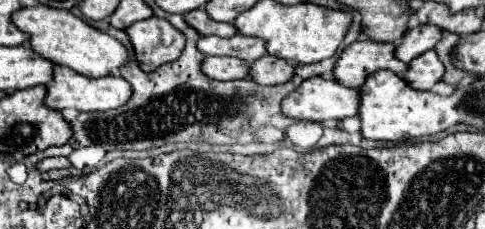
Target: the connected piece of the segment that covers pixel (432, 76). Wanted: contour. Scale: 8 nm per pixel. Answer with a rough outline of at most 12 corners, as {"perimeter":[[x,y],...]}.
{"perimeter":[[427,50],[409,62],[403,80],[415,90],[431,90],[443,68]]}

